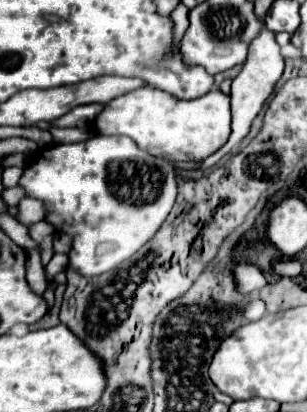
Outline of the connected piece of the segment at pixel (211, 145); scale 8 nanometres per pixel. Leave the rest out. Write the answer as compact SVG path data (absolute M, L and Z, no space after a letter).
M141 86L105 104L103 112L99 112L95 118L95 130L97 134L105 136L129 136L151 156L159 156L171 162L205 160L217 152L231 134L229 96L225 96L221 90L211 90L195 100L175 100L157 88Z

